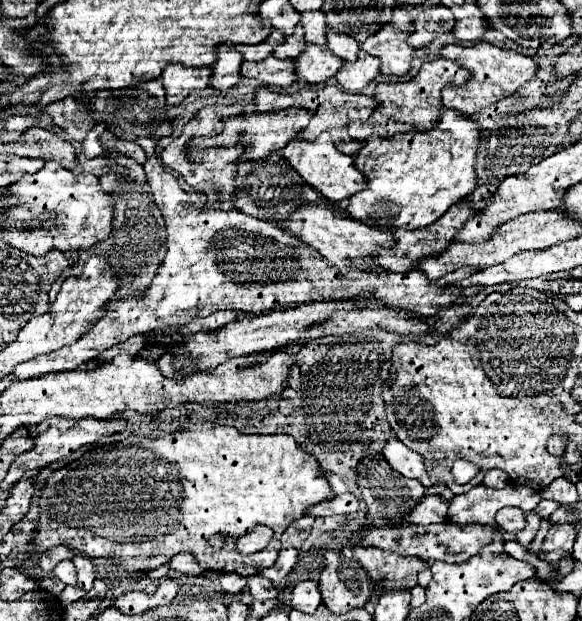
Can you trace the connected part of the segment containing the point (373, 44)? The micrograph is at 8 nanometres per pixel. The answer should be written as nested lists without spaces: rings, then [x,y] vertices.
[[[387,24],[375,36],[367,38],[361,48],[381,60],[381,74],[405,76],[411,70],[413,48],[407,44],[405,32],[401,32],[393,24]]]

